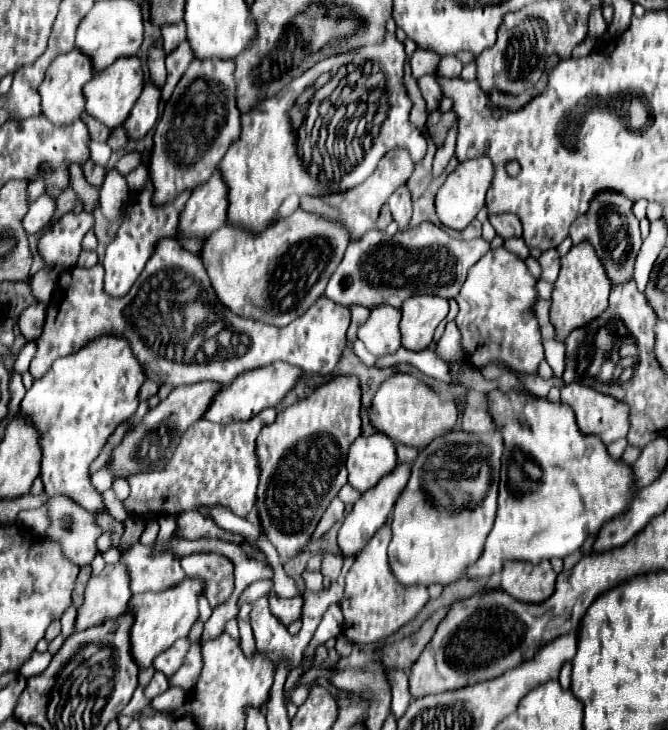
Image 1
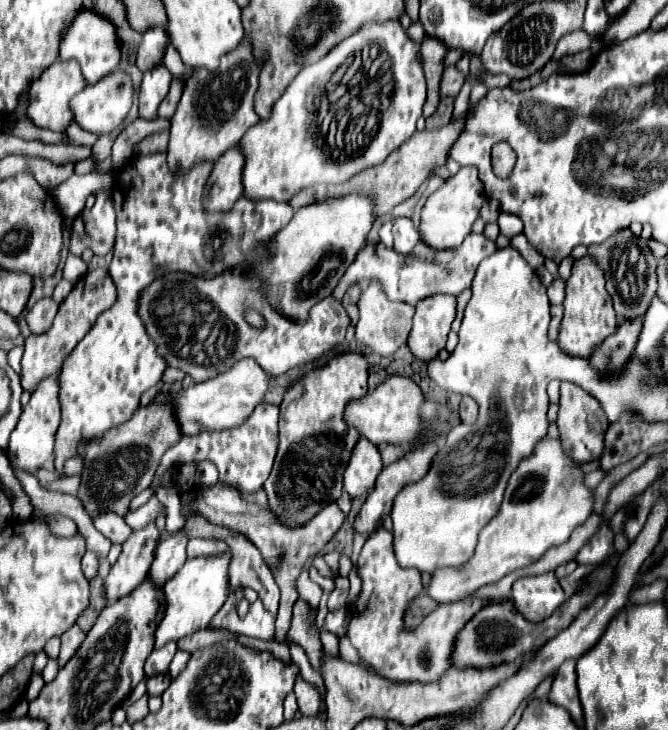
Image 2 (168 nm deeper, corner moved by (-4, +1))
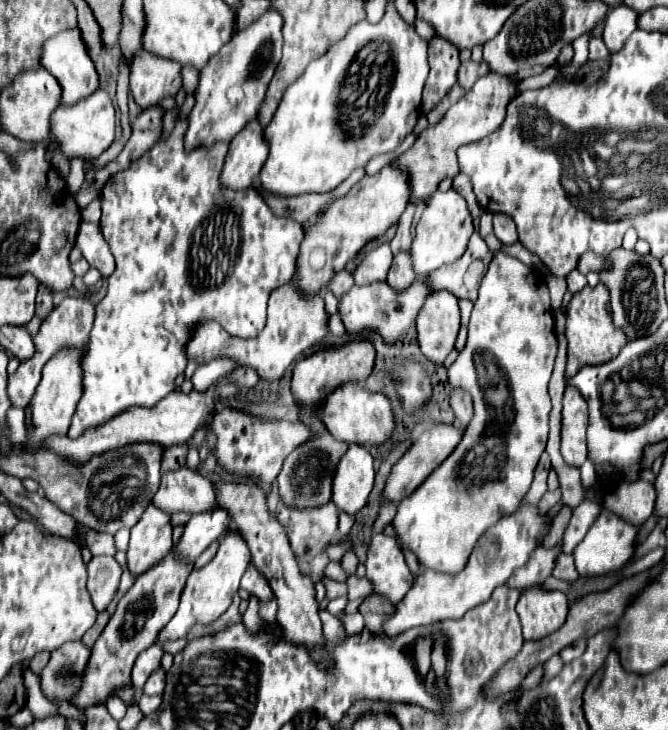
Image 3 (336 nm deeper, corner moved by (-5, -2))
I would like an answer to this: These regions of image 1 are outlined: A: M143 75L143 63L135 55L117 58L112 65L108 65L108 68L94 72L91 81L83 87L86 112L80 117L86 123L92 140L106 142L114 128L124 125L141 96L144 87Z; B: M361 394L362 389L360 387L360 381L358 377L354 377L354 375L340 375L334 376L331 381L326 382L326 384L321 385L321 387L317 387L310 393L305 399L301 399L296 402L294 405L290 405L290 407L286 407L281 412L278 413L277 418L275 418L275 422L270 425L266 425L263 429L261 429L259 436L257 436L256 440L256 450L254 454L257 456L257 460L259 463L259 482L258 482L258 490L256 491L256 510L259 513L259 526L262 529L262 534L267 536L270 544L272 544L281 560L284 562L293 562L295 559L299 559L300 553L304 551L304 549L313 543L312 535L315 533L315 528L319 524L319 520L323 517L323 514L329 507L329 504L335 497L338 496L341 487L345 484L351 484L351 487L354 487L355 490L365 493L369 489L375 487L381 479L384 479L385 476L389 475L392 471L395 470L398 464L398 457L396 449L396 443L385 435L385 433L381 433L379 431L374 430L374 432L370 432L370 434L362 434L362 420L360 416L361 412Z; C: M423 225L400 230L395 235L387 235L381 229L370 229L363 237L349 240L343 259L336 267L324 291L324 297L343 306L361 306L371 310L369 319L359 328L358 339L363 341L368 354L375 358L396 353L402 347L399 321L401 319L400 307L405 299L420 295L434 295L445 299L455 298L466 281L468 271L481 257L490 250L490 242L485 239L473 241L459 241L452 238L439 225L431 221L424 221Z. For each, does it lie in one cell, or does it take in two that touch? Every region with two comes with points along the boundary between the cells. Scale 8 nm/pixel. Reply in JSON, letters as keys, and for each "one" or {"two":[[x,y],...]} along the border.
{"A":{"two":[[85,112],[89,112],[111,130]]},"B":{"two":[[361,434],[349,445],[345,457],[348,483]]},"C":{"two":[[399,308],[389,304],[381,304],[371,310]]}}

